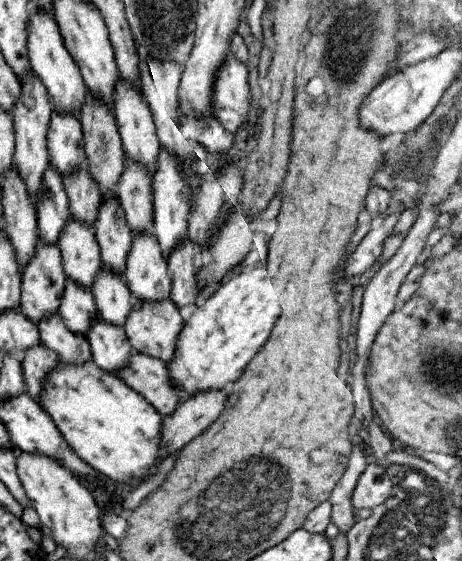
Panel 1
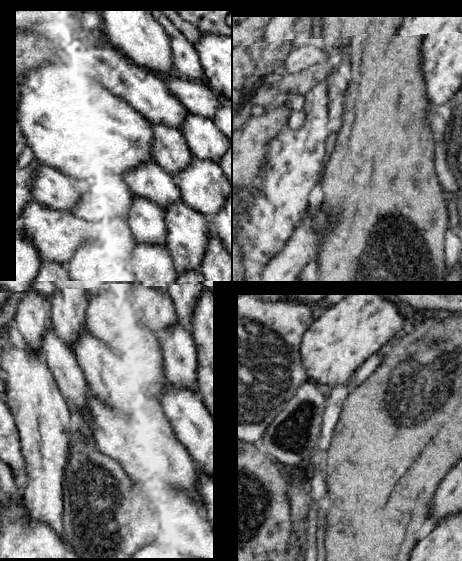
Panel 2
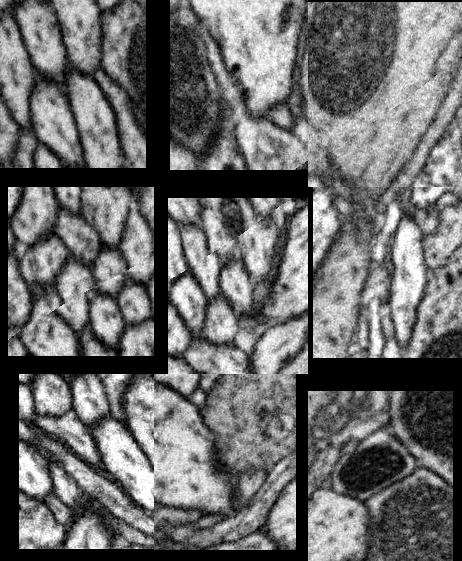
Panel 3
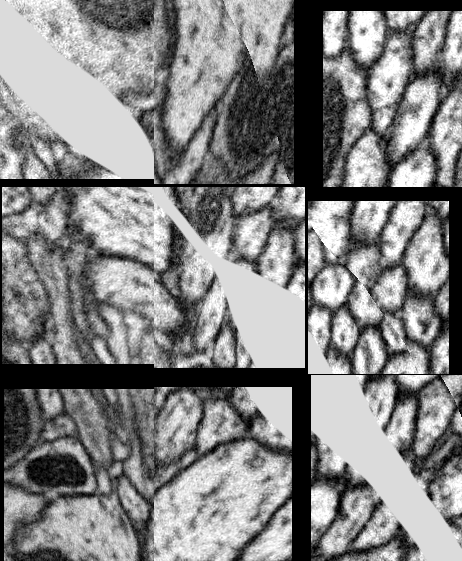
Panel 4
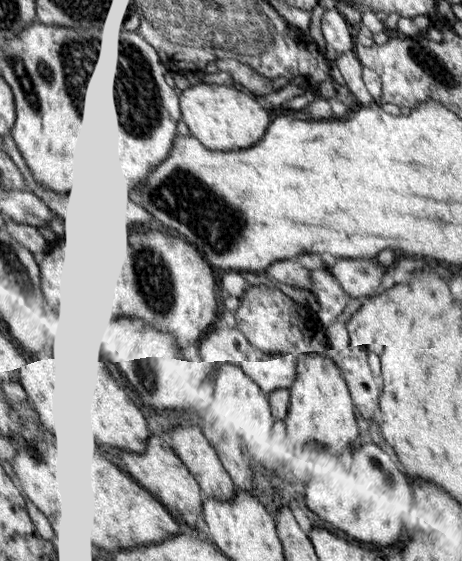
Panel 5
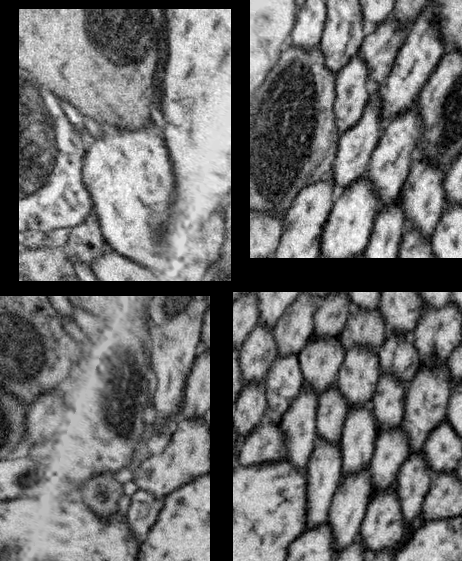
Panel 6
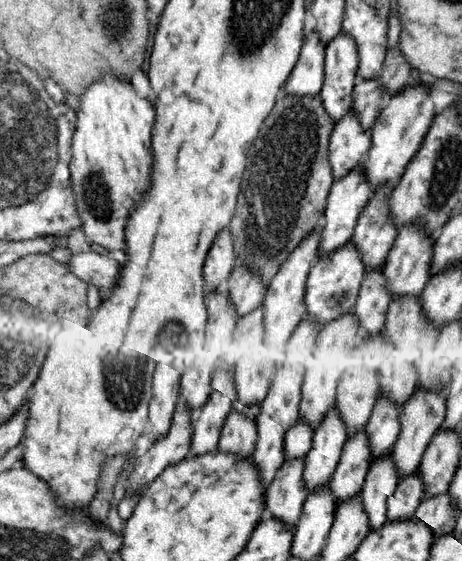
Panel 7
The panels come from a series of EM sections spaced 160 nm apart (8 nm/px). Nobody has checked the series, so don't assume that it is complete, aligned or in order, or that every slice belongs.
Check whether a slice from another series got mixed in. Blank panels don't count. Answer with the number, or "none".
5

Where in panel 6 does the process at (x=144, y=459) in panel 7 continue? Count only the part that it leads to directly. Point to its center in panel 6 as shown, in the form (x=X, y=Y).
(x=193, y=451)

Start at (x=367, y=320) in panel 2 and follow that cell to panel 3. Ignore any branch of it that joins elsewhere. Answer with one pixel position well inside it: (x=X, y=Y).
(x=328, y=534)

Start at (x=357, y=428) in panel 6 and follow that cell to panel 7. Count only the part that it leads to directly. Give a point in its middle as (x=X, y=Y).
(x=321, y=461)

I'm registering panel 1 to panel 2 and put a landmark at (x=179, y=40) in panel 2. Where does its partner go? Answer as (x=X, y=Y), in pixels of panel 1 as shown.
(x=21, y=506)

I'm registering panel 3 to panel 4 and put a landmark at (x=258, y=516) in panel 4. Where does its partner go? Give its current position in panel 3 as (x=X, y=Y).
(x=154, y=480)

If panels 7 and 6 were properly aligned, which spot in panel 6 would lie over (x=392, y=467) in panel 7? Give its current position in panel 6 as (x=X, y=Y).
(x=385, y=478)

